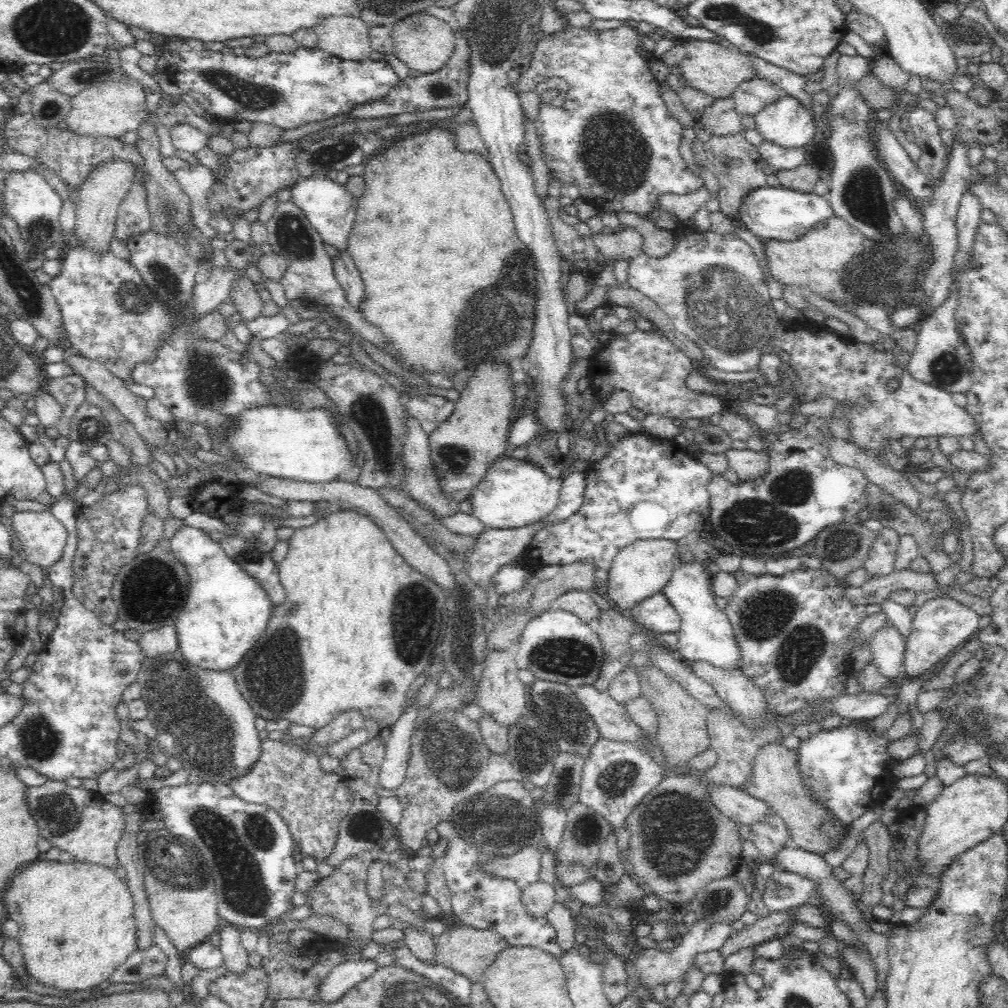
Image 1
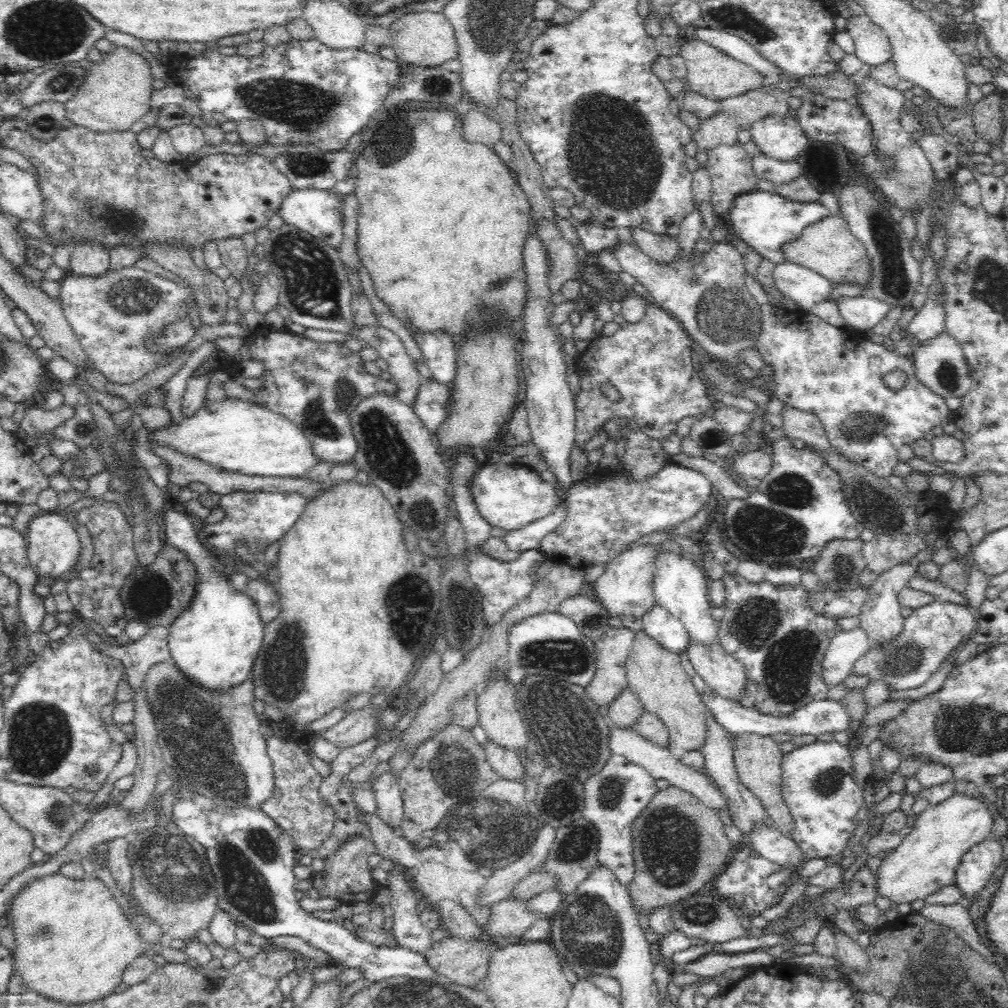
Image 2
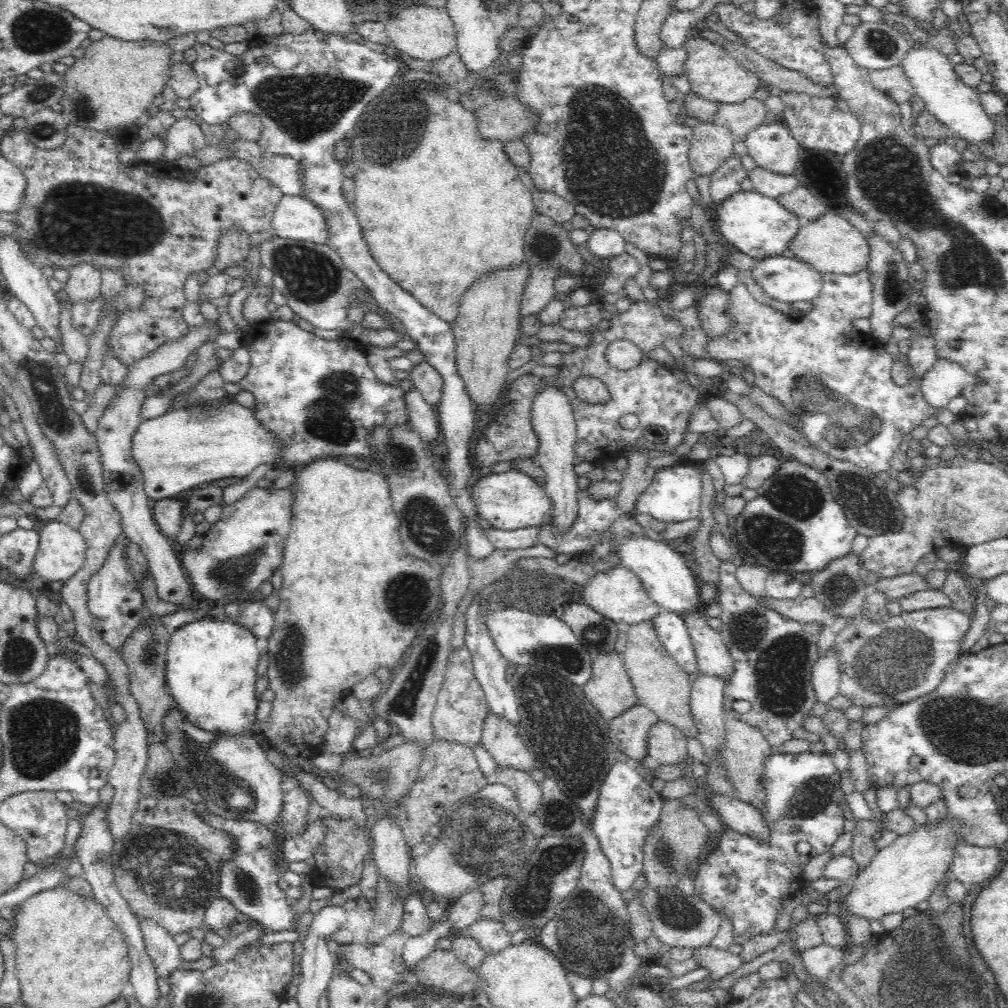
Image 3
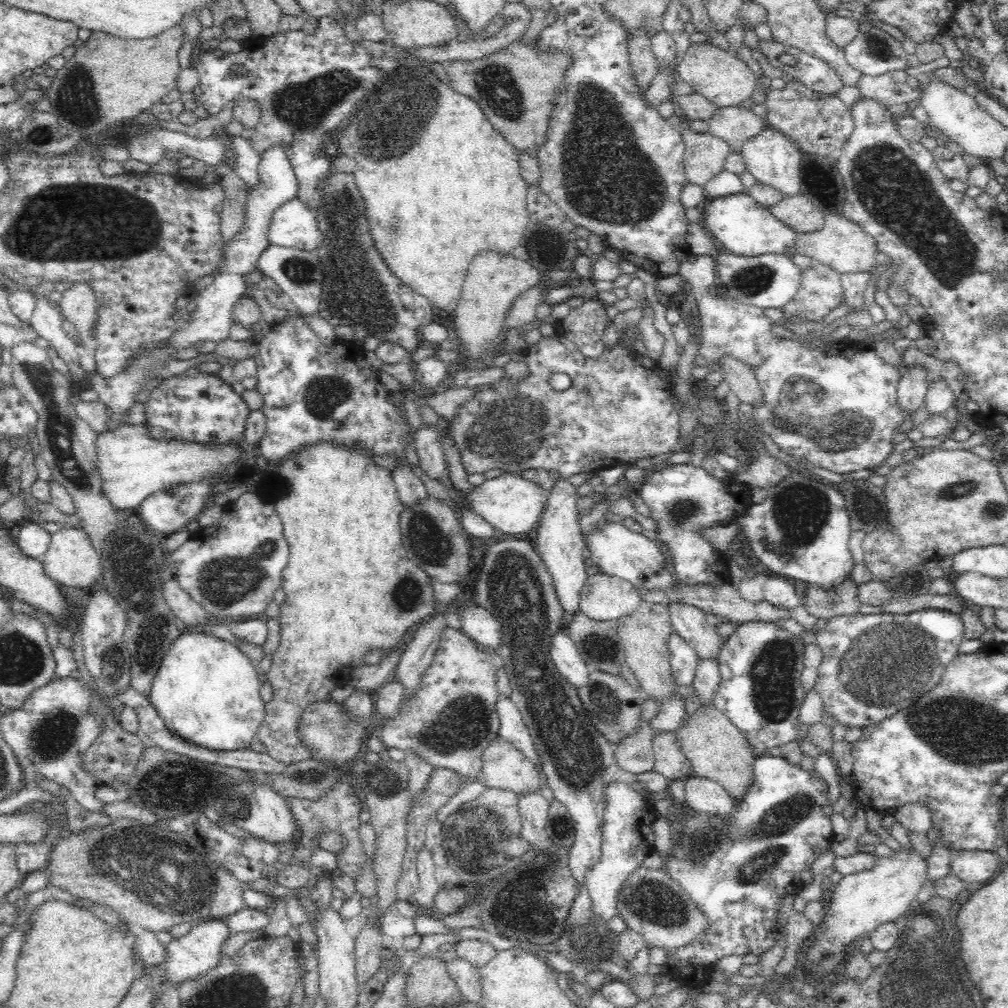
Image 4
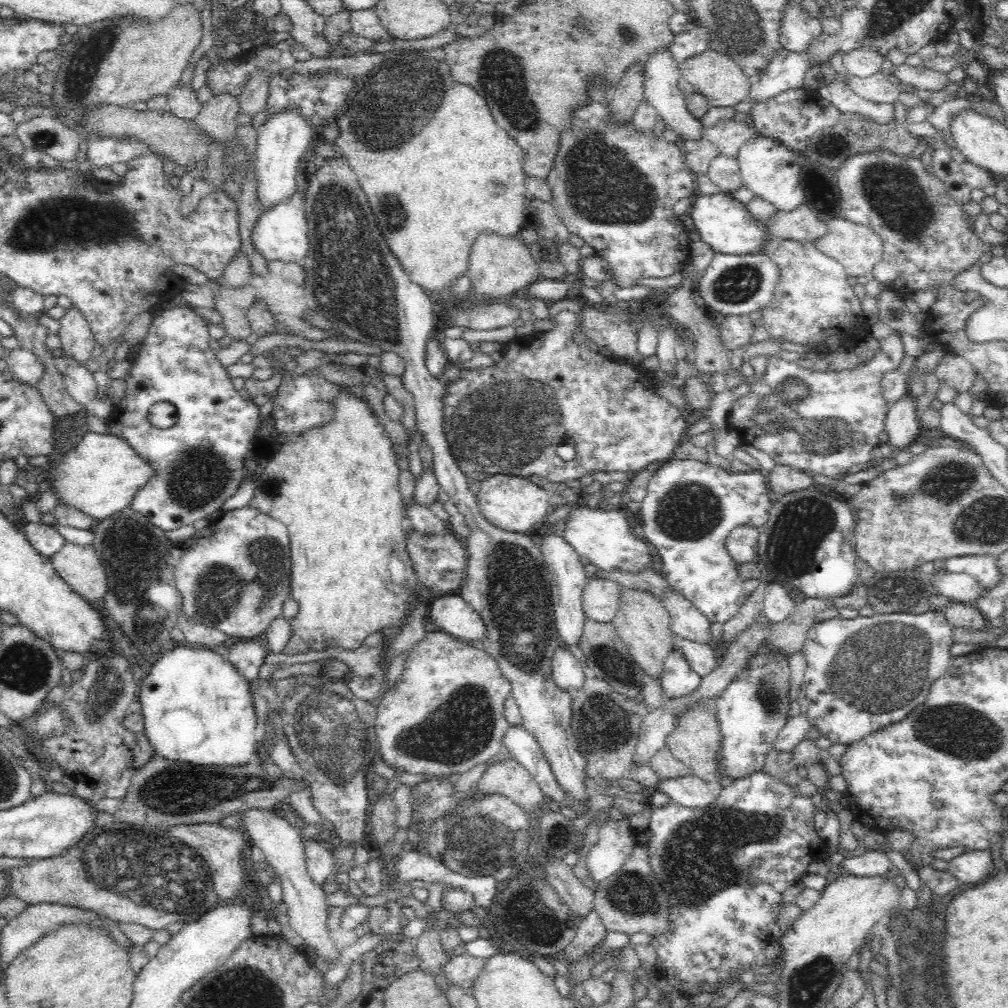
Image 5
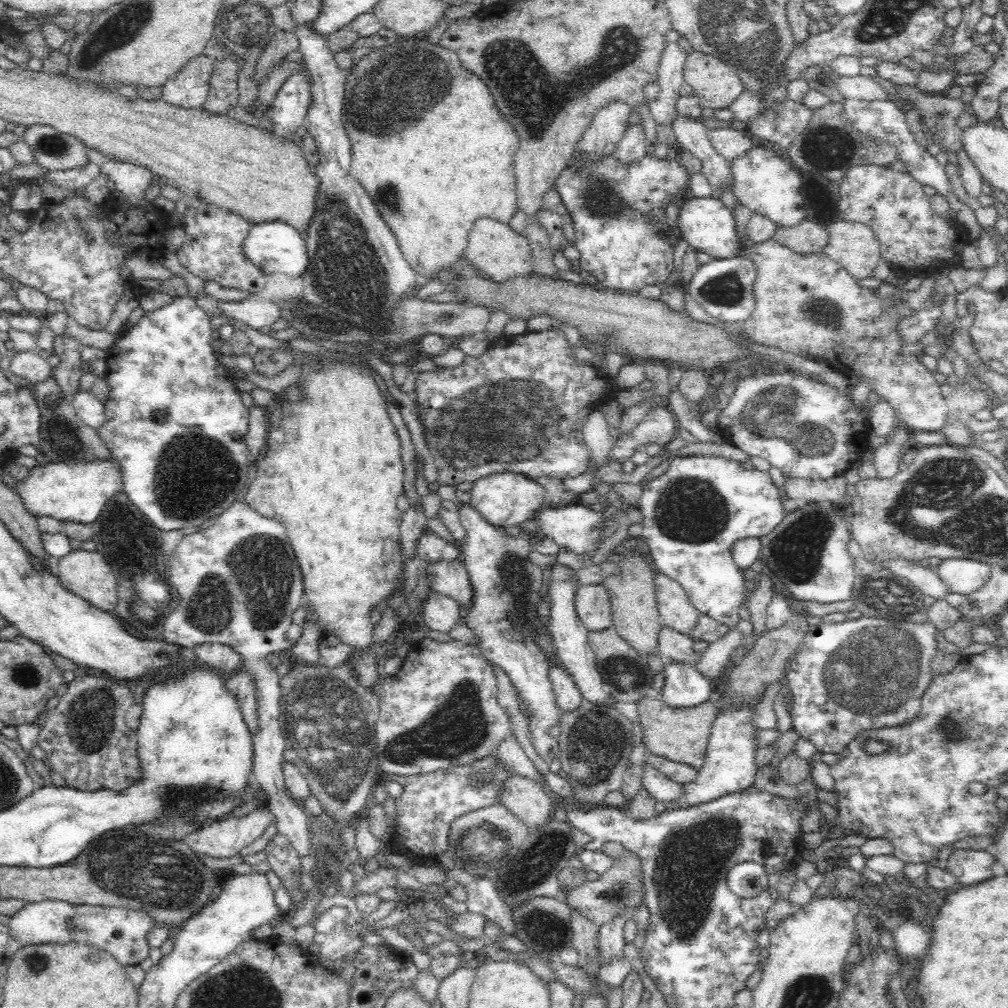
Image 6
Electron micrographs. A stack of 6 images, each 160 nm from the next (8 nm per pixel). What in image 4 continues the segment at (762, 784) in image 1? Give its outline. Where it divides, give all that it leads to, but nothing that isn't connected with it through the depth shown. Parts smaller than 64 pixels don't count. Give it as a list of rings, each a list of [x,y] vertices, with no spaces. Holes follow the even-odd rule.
[[[713,704],[700,708],[690,718],[689,723],[678,731],[684,754],[688,756],[693,773],[718,782],[734,799],[741,799],[753,781],[756,753],[744,733]]]

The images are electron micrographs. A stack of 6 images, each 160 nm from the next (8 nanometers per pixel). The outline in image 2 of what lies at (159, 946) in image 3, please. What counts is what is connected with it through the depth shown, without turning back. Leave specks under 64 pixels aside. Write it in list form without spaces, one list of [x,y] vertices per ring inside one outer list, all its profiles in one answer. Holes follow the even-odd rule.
[[[121,837],[108,843],[107,864],[109,864],[118,888],[123,890],[123,894],[132,894],[133,892],[131,863],[127,856],[129,842],[128,837]]]

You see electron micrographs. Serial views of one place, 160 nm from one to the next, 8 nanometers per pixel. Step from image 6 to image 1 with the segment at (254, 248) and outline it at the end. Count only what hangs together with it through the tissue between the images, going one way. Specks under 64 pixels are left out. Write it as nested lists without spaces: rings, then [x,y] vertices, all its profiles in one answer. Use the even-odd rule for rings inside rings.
[[[326,176],[300,177],[292,188],[292,202],[304,212],[310,225],[321,235],[324,243],[335,246],[338,251],[347,252],[348,236],[358,214],[358,199],[352,196],[346,187]]]

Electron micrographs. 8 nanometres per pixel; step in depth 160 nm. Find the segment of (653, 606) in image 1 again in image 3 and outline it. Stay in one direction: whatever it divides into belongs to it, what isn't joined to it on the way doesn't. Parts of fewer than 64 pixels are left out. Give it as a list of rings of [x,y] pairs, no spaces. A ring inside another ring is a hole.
[[[660,610],[651,618],[654,633],[670,656],[687,672],[698,672],[696,655],[681,614]]]

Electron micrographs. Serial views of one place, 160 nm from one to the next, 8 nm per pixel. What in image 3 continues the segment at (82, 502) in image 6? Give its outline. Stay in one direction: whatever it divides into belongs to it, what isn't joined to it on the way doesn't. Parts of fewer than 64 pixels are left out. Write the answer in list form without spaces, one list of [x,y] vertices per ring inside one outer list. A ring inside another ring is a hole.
[[[229,397],[221,400],[208,401],[204,403],[204,406],[189,406],[179,409],[172,409],[166,411],[163,415],[160,415],[152,419],[144,419],[136,428],[135,433],[132,437],[132,456],[137,462],[139,468],[141,468],[141,473],[144,474],[144,490],[153,502],[158,499],[170,498],[170,496],[176,496],[180,494],[182,490],[196,489],[200,486],[205,486],[208,483],[212,483],[216,480],[221,480],[224,478],[245,478],[250,475],[251,472],[261,464],[269,464],[271,468],[289,468],[288,464],[283,462],[283,442],[279,439],[279,436],[272,434],[256,417],[254,414],[254,409],[248,408],[244,403],[238,401],[237,398]]]

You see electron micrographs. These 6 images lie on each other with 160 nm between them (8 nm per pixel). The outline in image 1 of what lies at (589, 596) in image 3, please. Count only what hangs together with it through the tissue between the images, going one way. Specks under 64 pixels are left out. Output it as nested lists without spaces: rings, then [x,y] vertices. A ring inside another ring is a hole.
[[[662,538],[640,539],[624,546],[614,557],[608,571],[607,601],[620,612],[629,614],[630,608],[636,606],[642,598],[663,590],[679,564],[677,557],[680,551],[677,541]]]

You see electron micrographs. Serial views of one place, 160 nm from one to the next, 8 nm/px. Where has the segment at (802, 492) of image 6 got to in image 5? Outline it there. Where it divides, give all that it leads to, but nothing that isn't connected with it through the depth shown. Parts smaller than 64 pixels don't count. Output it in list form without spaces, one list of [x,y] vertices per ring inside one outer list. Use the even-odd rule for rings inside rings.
[[[775,464],[765,473],[769,489],[778,496],[805,490],[816,484],[806,473],[782,464]]]

